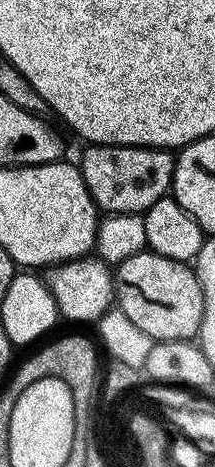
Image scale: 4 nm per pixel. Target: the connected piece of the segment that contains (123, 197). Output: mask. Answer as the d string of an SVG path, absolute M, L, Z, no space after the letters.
M92 145L79 159L80 173L89 187L91 198L104 214L131 213L141 215L170 192L175 173L176 156L157 148L136 145Z

